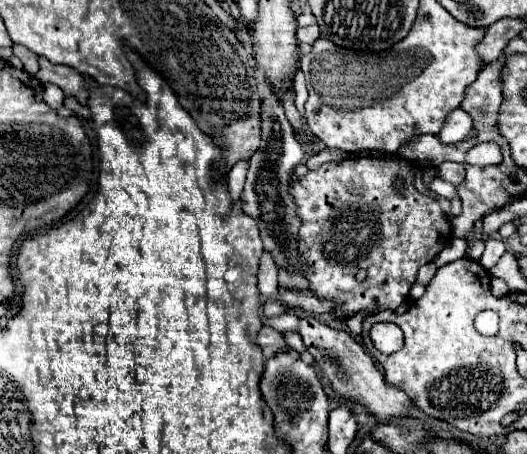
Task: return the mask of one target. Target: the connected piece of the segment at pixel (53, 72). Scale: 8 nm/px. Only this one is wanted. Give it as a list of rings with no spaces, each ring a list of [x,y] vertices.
[[[39,58],[39,64],[41,64],[41,70],[37,72],[37,78],[43,84],[47,84],[47,82],[57,84],[65,92],[65,96],[73,96],[83,106],[87,104],[89,90],[79,72],[75,72],[73,68],[67,68],[67,66],[51,64],[47,58]]]

